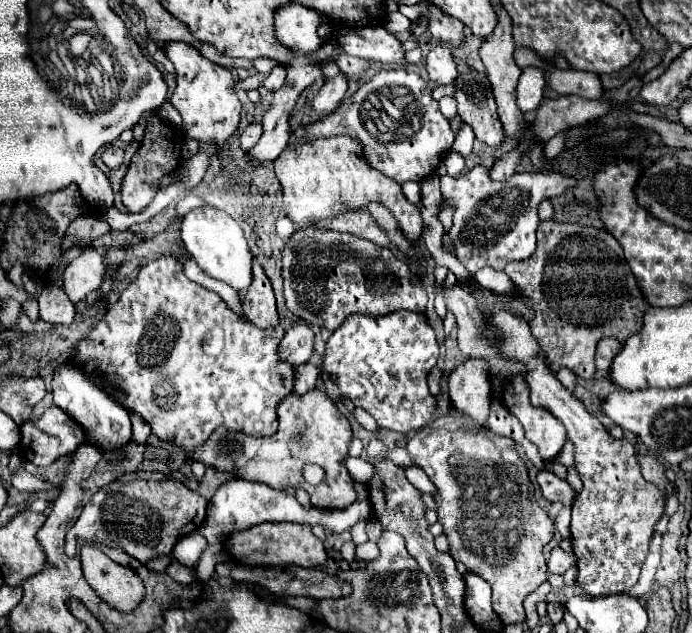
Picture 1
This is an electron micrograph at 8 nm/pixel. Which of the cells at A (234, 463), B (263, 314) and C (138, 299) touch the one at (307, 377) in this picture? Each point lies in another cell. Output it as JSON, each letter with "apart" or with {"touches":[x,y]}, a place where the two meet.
{"A":{"touches":[306,391]},"B":"apart","C":{"touches":[294,378]}}

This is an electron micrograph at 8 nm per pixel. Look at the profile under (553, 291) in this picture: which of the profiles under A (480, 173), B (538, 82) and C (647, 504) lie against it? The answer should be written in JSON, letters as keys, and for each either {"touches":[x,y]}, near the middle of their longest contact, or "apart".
{"A":{"touches":[529,256]},"B":"apart","C":{"touches":[540,346]}}

